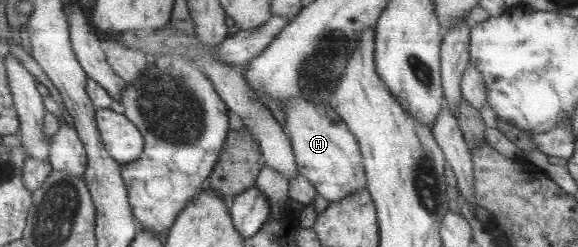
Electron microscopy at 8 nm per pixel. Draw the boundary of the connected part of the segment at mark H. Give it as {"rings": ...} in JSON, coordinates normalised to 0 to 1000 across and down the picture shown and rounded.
{"rings":[[[500,397],[488,421],[488,437],[516,700],[542,745],[548,789],[574,826],[599,806],[616,773],[635,765],[635,713],[618,555],[567,417],[543,421],[524,397]]]}

